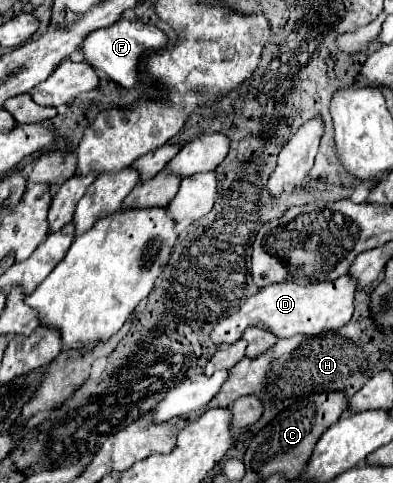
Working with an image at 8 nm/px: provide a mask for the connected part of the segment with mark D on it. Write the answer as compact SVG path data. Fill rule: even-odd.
M343 275L335 281L323 281L313 285L297 285L291 281L281 281L259 289L259 293L251 295L239 311L221 319L213 327L211 339L213 343L235 343L237 339L241 339L243 331L249 325L263 327L275 333L277 337L293 337L297 333L317 335L323 331L339 329L347 325L349 319L353 317L355 293L357 293L357 279L351 279L351 275Z

